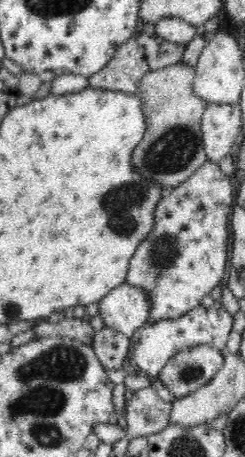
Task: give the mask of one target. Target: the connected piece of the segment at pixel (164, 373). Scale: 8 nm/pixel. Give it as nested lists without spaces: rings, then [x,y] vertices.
[[[197,345],[173,355],[156,379],[167,385],[176,398],[181,398],[207,385],[223,364],[224,356],[219,349]]]

